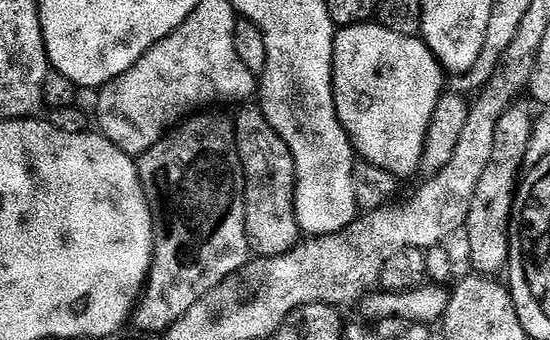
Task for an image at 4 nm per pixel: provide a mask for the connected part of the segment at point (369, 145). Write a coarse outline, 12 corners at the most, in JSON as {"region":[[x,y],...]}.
{"region":[[336,33],[332,93],[359,159],[420,168],[444,69],[419,35]]}

